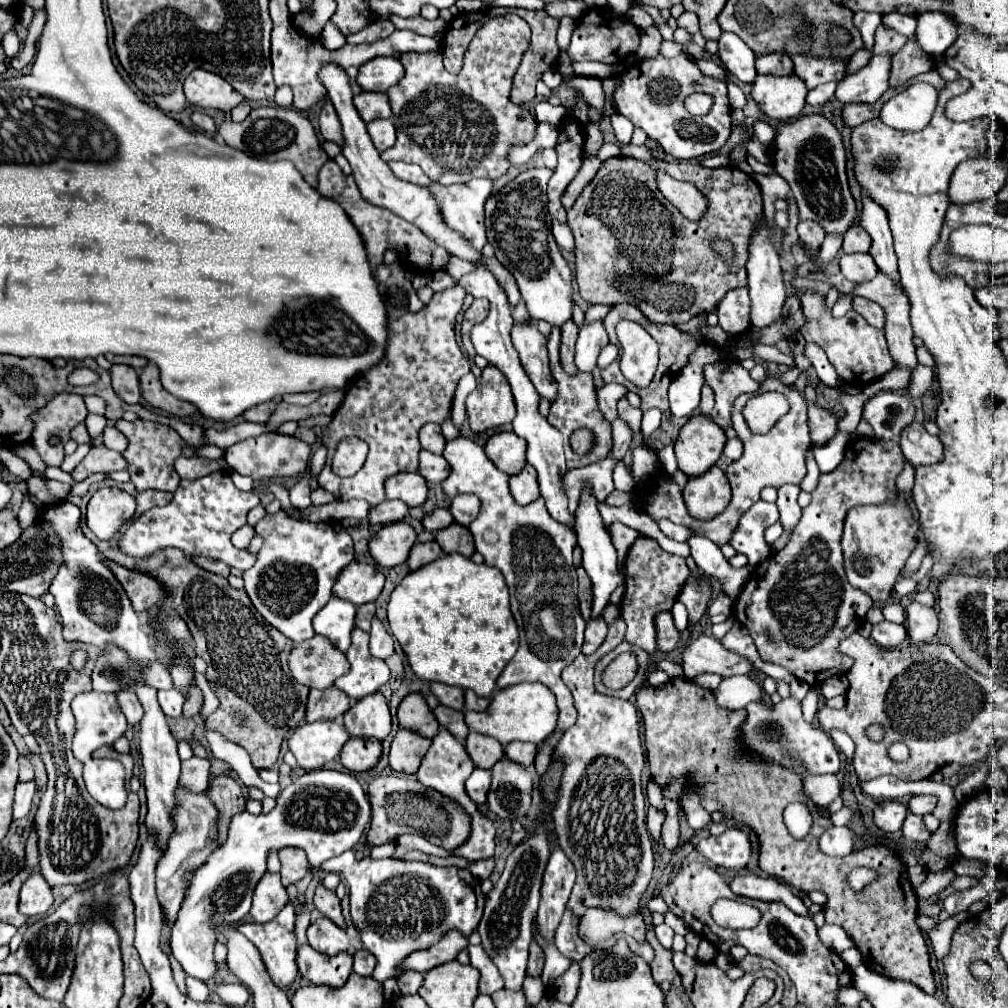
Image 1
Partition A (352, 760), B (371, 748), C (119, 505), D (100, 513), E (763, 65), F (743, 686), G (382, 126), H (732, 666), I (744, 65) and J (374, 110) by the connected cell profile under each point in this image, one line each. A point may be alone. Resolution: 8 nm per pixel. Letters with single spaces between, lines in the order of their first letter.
A B
C D
E
F
G
H
I
J

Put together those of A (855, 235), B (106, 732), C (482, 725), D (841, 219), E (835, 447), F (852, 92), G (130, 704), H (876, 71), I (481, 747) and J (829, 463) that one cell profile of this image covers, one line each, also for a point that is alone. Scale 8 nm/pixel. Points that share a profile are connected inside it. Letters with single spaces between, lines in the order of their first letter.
A
B
C
D
E J
F H
G
I

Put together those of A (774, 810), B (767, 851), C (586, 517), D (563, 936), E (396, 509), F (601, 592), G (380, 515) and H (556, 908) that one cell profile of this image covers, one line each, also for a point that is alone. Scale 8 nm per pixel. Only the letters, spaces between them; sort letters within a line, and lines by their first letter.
A B
C F
D
E G
H

